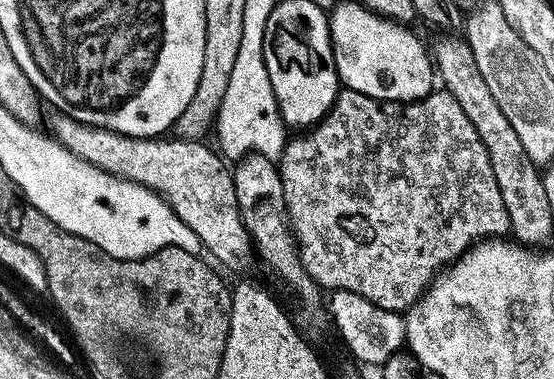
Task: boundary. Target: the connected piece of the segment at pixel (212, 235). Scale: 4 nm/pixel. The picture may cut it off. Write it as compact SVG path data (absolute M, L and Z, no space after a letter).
M59 115L56 118L53 136L59 144L109 175L152 189L197 235L200 246L208 249L225 268L247 269L256 264L255 246L237 207L232 170L212 146L211 150L202 140L182 141L174 135L126 137L71 117Z

